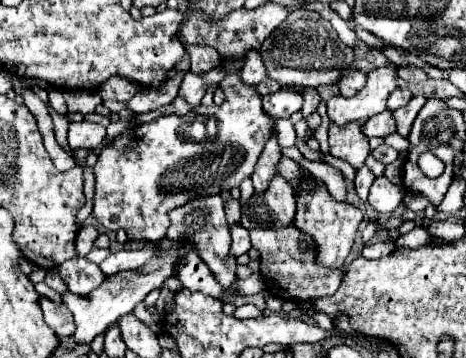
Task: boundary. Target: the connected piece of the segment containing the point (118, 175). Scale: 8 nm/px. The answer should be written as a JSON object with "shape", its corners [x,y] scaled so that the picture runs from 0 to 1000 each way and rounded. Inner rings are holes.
{"shape":[[[504,198],[487,204],[474,226],[474,249],[483,260],[479,293],[427,293],[423,304],[406,310],[406,321],[350,321],[324,344],[285,349],[260,377],[242,388],[238,405],[221,411],[208,455],[200,466],[208,489],[204,556],[195,601],[230,640],[251,645],[264,640],[277,668],[294,673],[341,673],[354,662],[363,634],[363,589],[397,567],[397,539],[410,545],[474,545],[479,534],[496,534],[517,517],[521,500],[539,494],[547,455],[586,377],[590,355],[577,321],[569,321],[560,299],[560,265],[547,243],[530,243],[517,232]],[[414,338],[431,338],[440,349],[440,372],[427,388],[410,388],[410,349]]]}

